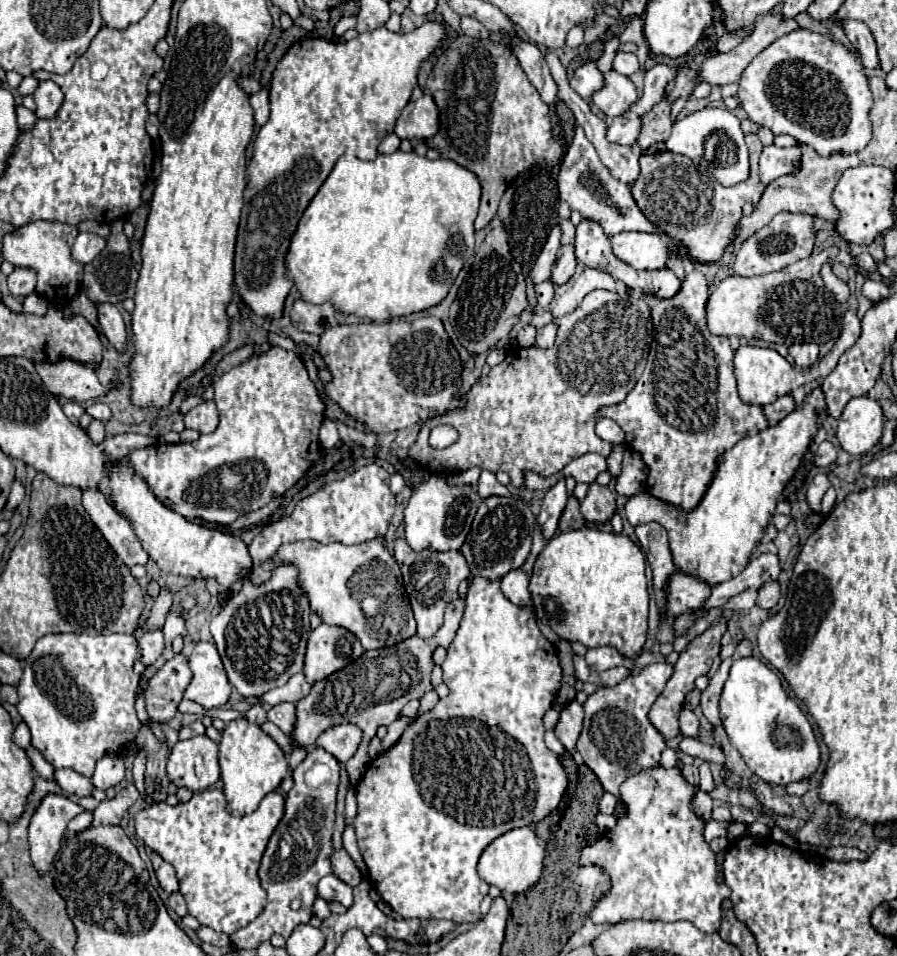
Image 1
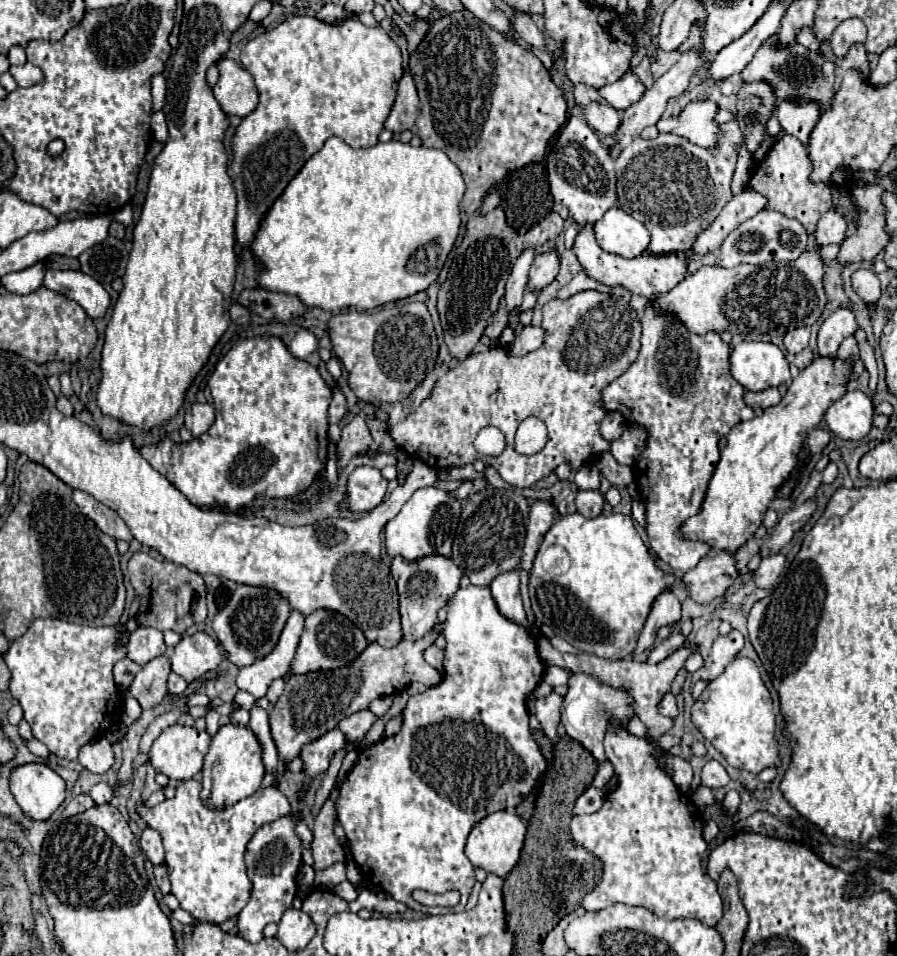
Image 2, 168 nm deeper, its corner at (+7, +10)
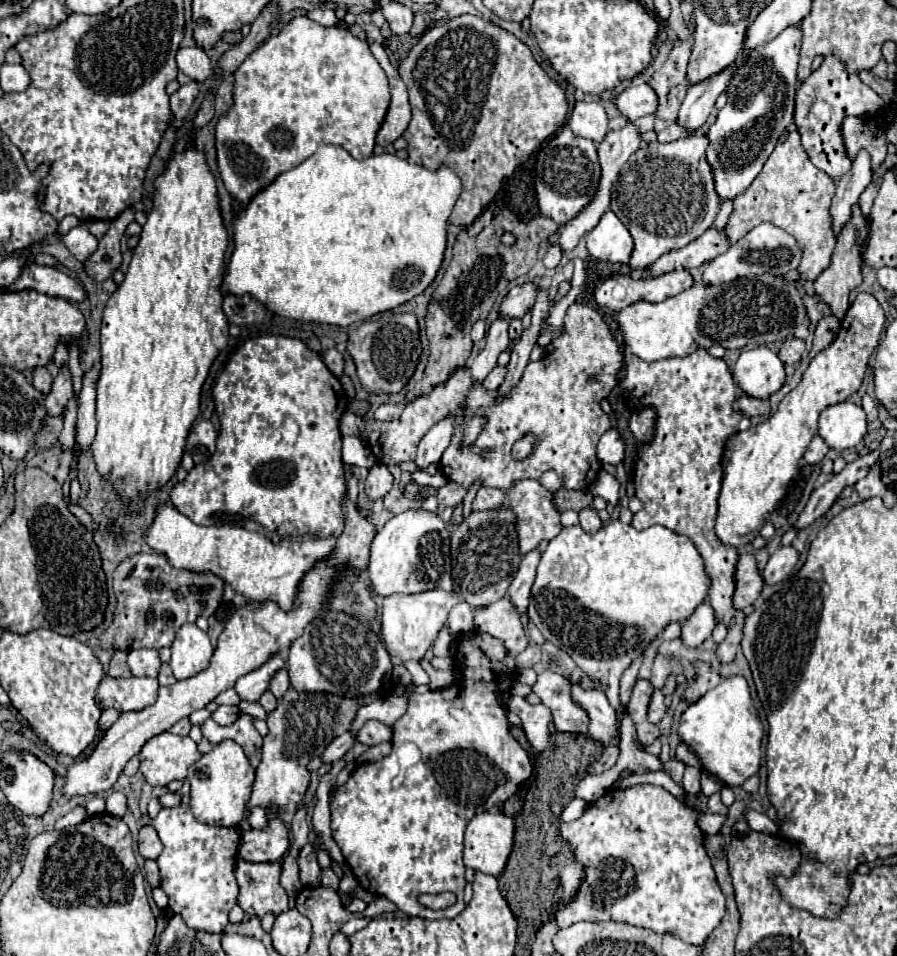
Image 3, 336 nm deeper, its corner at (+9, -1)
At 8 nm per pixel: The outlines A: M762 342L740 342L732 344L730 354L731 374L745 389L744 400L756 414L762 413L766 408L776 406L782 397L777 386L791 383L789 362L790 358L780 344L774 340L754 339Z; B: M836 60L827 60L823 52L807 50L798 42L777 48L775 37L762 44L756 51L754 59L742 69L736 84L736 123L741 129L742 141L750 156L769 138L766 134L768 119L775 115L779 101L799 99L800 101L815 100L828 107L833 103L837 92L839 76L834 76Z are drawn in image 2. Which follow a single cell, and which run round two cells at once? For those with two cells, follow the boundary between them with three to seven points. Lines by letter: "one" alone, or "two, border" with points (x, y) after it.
A: two, border (776, 387), (766, 387), (760, 391), (745, 391)
B: two, border (738, 80), (752, 82), (764, 79), (779, 100)

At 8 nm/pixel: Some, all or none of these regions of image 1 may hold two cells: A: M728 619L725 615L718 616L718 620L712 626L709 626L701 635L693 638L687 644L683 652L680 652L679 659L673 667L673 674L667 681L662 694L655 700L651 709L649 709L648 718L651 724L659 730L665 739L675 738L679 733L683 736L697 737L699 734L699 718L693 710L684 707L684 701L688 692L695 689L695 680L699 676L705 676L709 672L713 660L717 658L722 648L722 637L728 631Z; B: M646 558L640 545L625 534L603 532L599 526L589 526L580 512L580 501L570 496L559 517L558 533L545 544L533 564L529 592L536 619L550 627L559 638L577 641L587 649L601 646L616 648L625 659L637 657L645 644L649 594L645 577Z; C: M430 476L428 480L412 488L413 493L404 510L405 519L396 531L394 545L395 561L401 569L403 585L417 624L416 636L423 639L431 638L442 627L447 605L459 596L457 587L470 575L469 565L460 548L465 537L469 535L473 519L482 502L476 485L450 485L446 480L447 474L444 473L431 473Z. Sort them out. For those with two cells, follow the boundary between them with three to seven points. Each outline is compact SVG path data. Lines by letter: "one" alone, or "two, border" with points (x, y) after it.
A: two, border (684, 707), (677, 714), (680, 732)
B: two, border (587, 524), (577, 528), (558, 531)
C: two, border (404, 522), (404, 538), (417, 551), (425, 548), (437, 551), (459, 550)

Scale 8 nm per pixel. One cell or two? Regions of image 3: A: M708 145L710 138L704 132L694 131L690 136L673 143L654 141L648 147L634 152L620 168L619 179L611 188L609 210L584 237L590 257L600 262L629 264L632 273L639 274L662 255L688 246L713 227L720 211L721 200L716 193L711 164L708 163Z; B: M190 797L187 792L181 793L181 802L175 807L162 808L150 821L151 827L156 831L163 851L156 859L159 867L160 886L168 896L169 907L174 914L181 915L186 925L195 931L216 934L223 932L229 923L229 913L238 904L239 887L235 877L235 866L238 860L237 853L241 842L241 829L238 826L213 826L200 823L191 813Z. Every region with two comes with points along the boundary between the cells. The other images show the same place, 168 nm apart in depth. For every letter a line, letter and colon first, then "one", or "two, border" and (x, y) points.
A: two, border (609, 210), (625, 226), (633, 241), (629, 263)
B: one

